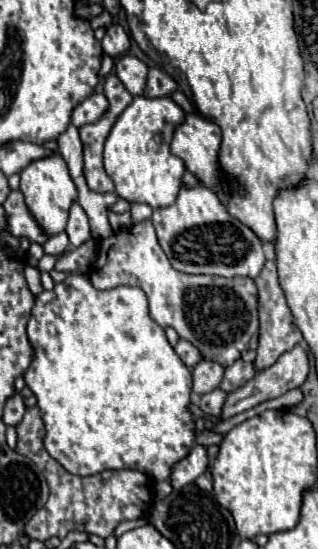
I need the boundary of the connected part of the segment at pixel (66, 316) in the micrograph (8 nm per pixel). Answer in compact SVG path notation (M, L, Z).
M70 273L62 283L56 283L52 291L42 291L40 295L36 295L36 303L32 307L32 315L28 321L28 339L36 351L34 351L34 359L28 367L28 371L24 373L24 381L38 399L42 421L46 425L44 447L50 453L50 457L54 457L68 473L80 475L80 477L96 475L96 473L102 473L108 469L134 469L134 471L146 473L152 481L168 481L174 465L190 453L194 439L196 439L194 417L188 409L190 391L192 391L192 373L180 361L174 347L168 343L164 329L160 325L156 325L152 321L152 317L148 315L148 301L144 297L144 291L136 289L136 287L124 287L124 285L116 287L116 289L108 289L108 291L98 291L92 287L92 283L88 281L86 275Z

